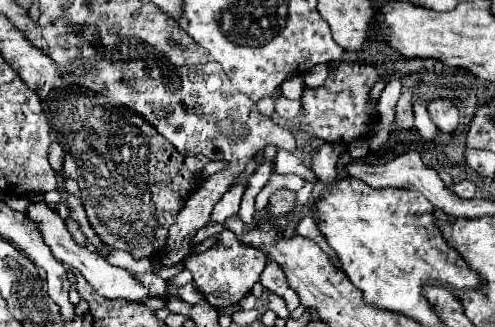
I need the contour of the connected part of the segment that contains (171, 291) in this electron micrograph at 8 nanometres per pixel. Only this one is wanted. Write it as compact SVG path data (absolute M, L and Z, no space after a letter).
M168 284L168 296L182 296L182 300L188 304L198 304L202 300L202 294L198 294L198 290L192 284L186 284L182 288L174 288Z

